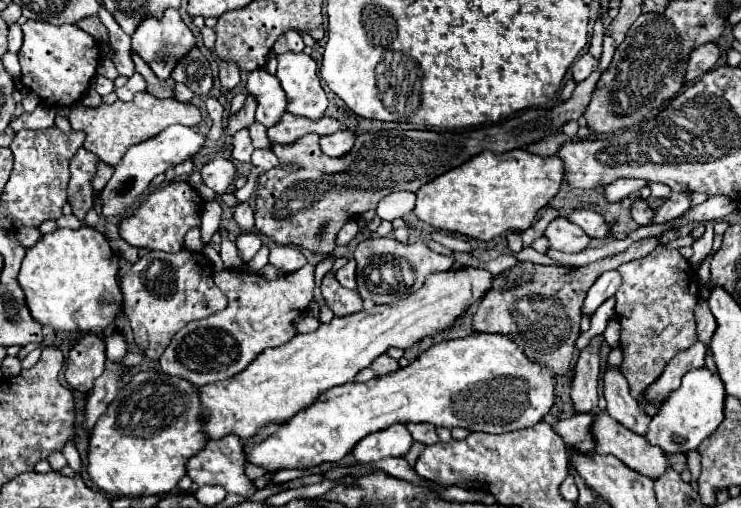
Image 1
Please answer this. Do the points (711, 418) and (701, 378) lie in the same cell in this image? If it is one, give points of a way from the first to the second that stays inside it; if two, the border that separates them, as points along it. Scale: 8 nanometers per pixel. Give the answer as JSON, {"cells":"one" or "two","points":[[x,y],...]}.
{"cells":"one","points":[[703,398]]}

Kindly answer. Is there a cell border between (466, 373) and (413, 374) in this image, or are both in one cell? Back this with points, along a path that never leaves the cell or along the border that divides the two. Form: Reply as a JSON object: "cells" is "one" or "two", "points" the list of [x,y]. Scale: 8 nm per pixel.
{"cells":"one","points":[[440,376]]}

